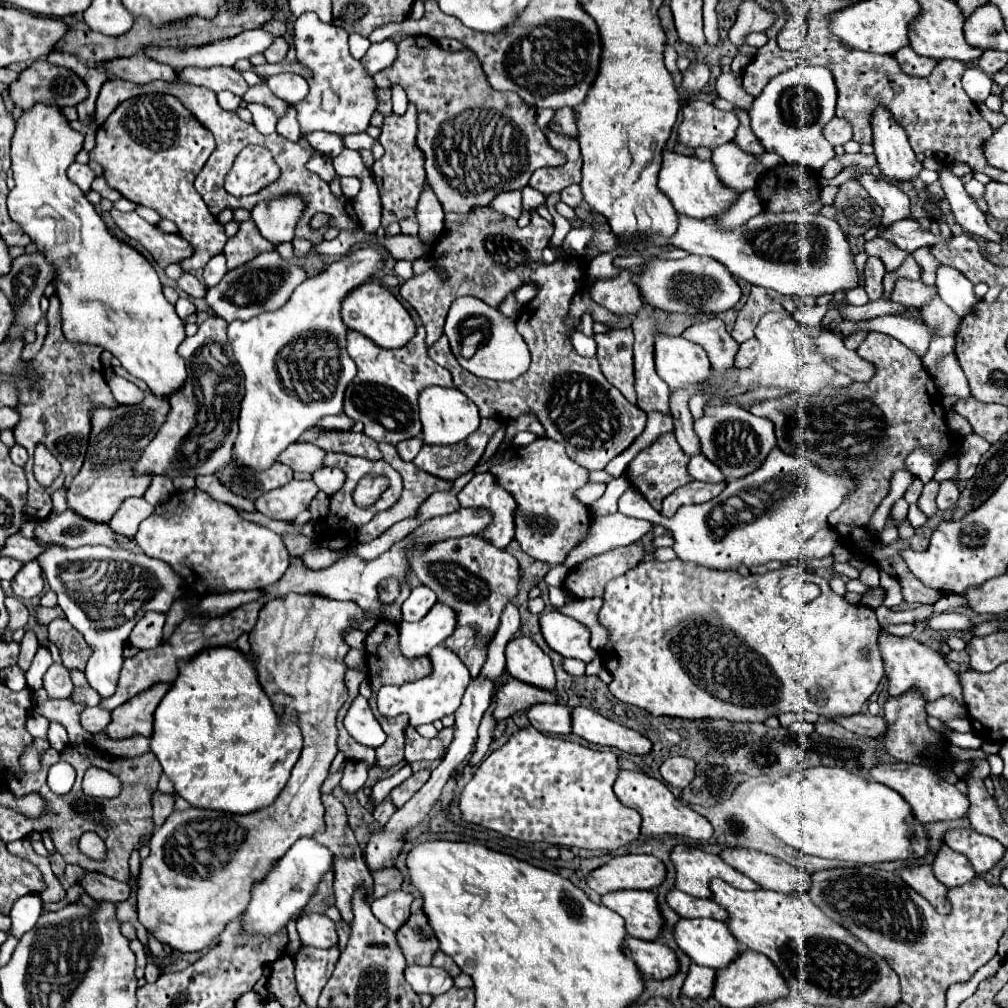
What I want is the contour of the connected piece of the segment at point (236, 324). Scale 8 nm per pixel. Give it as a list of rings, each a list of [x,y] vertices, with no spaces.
[[[372,247],[356,249],[350,255],[330,263],[316,277],[308,277],[300,283],[284,307],[268,313],[260,313],[248,321],[232,321],[228,325],[228,343],[234,345],[234,357],[244,371],[246,393],[240,409],[240,433],[234,441],[232,463],[246,467],[254,473],[260,473],[276,463],[280,451],[298,437],[316,421],[328,415],[338,415],[342,411],[342,399],[346,385],[356,375],[356,365],[346,353],[346,325],[340,317],[340,301],[356,285],[368,281],[384,265],[384,255]]]

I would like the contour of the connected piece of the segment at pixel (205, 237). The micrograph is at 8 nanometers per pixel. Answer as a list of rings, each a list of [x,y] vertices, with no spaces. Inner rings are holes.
[[[156,93],[156,95],[140,95],[140,97],[132,97],[132,99],[124,101],[106,119],[106,123],[100,125],[100,129],[96,133],[96,145],[88,153],[88,157],[102,165],[104,179],[112,189],[120,191],[132,203],[150,207],[150,209],[158,211],[160,217],[170,219],[170,221],[176,223],[178,233],[194,249],[192,257],[188,257],[184,261],[178,261],[178,265],[182,267],[182,271],[196,271],[196,269],[202,269],[214,255],[222,253],[224,243],[228,239],[228,237],[224,237],[224,231],[222,231],[220,223],[208,211],[208,207],[198,197],[198,193],[196,193],[196,189],[192,185],[194,177],[202,171],[202,167],[204,167],[204,163],[206,163],[206,159],[210,157],[212,151],[214,151],[212,133],[206,127],[202,127],[196,121],[196,117],[176,97]]]

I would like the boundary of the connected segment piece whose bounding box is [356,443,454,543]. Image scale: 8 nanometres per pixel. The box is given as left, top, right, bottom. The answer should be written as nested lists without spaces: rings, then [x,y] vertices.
[[[380,443],[378,447],[380,447],[380,451],[382,451],[382,455],[384,455],[384,461],[388,461],[388,463],[402,475],[402,479],[404,479],[404,489],[402,489],[402,495],[400,495],[400,499],[396,501],[396,505],[392,505],[392,507],[386,509],[386,511],[376,513],[376,515],[372,517],[372,521],[368,521],[366,525],[362,525],[362,527],[358,529],[356,539],[362,541],[362,543],[368,543],[368,541],[376,539],[376,533],[384,533],[384,531],[390,529],[394,523],[398,523],[398,521],[402,521],[402,519],[406,519],[406,517],[412,517],[412,515],[416,513],[418,505],[420,505],[430,493],[434,493],[434,491],[452,491],[452,485],[454,485],[452,481],[440,481],[440,477],[432,477],[432,475],[424,473],[422,469],[416,469],[414,463],[406,463],[404,459],[400,459],[400,455],[396,453],[396,447],[392,447],[390,443]]]

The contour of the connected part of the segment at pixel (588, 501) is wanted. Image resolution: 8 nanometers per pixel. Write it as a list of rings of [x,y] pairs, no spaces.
[[[588,483],[588,485],[584,485],[584,487],[580,487],[580,489],[576,491],[576,497],[578,497],[578,501],[582,501],[584,505],[592,505],[596,499],[602,497],[604,489],[606,489],[606,483]]]

